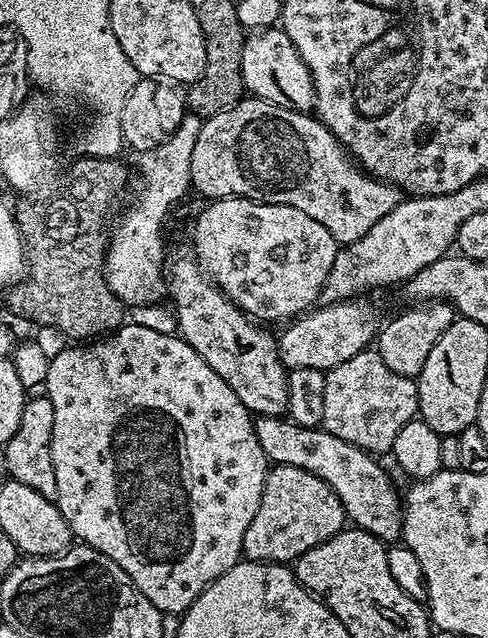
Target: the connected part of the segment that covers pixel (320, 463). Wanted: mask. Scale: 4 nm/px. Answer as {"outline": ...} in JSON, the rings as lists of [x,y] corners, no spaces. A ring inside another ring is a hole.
{"outline":[[[281,416],[260,417],[255,423],[255,434],[259,438],[259,446],[263,446],[263,454],[273,464],[299,466],[299,470],[307,470],[307,474],[323,478],[323,482],[327,482],[327,486],[339,494],[339,502],[343,502],[350,525],[370,532],[382,542],[402,539],[403,496],[399,488],[397,492],[392,478],[385,473],[376,455],[364,452],[343,438],[335,438],[335,434],[325,428],[305,428]]]}

